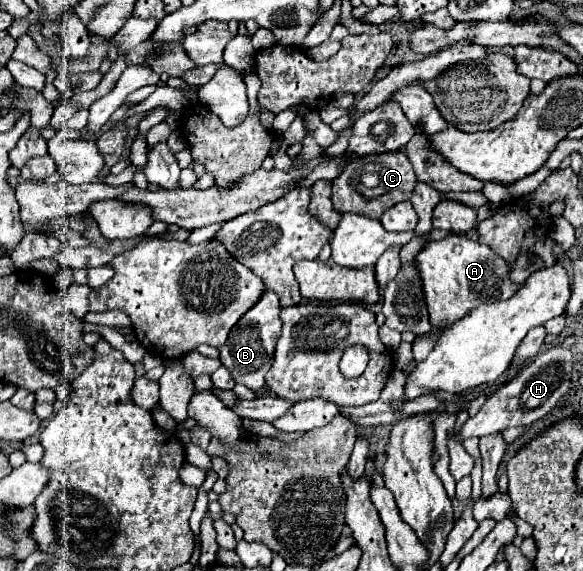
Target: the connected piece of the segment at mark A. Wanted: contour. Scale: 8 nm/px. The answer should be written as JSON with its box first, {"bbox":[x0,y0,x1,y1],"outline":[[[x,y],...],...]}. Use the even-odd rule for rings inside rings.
{"bbox":[415,235,521,329],"outline":[[[447,235],[441,241],[431,241],[415,257],[419,279],[423,283],[425,303],[429,309],[429,321],[433,329],[443,329],[453,325],[457,319],[465,317],[471,309],[481,303],[493,303],[509,299],[521,285],[509,281],[507,263],[497,259],[497,255],[477,241],[465,235]]]}

